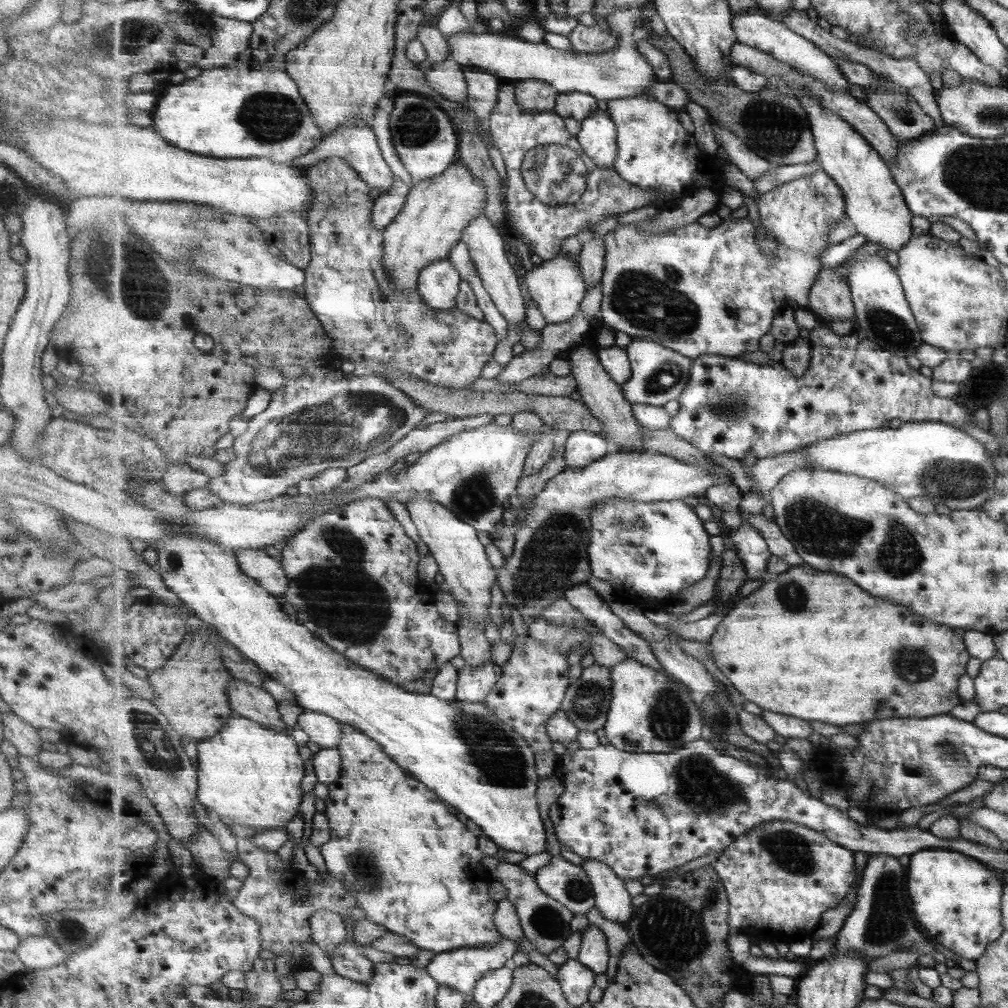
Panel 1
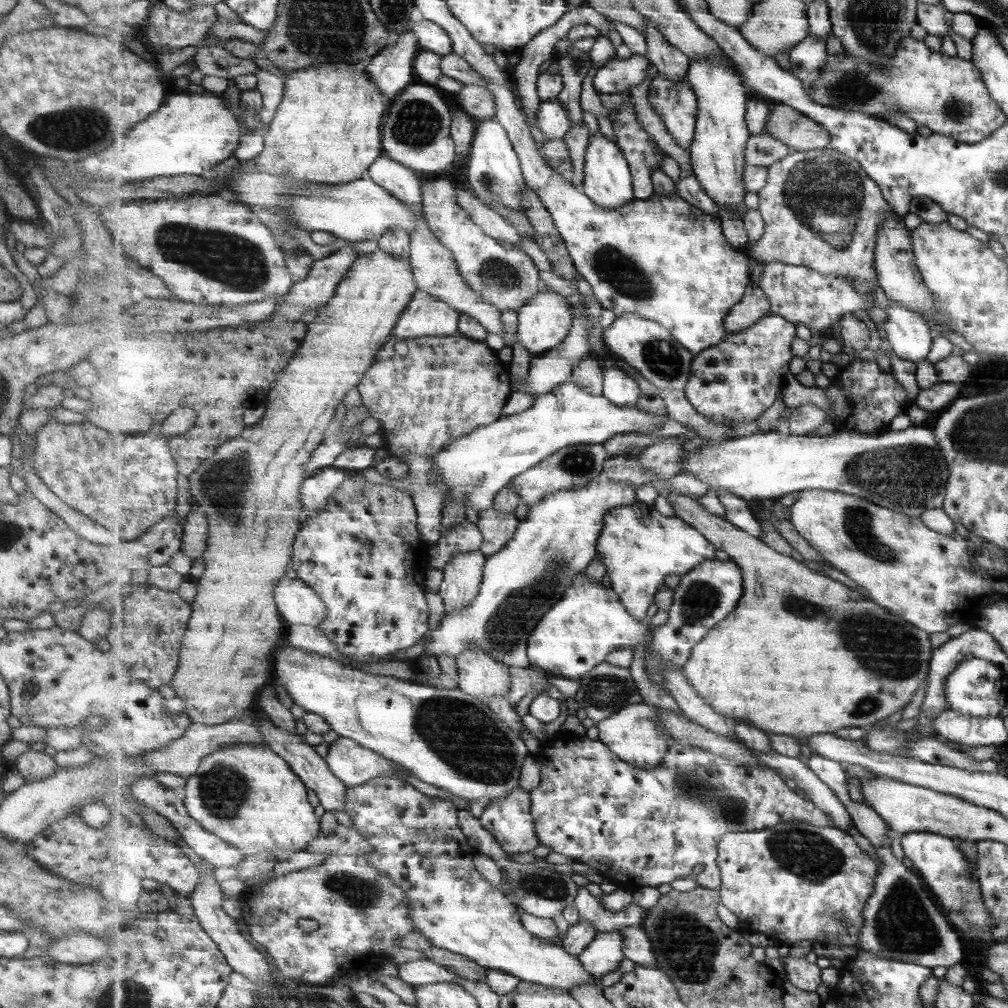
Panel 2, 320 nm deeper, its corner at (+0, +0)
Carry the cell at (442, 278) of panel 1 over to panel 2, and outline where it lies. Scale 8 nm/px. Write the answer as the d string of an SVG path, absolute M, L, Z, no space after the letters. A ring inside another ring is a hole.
M424 290L414 294L413 301L397 321L392 338L411 340L421 337L453 336L458 333L460 314L437 296Z

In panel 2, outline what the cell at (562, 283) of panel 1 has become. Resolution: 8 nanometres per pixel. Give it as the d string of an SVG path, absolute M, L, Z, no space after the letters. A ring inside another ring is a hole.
M542 286L540 293L527 305L523 306L518 313L517 337L518 342L526 348L530 358L548 353L564 342L572 332L574 315L569 311L568 302L571 298L561 296L553 289Z

